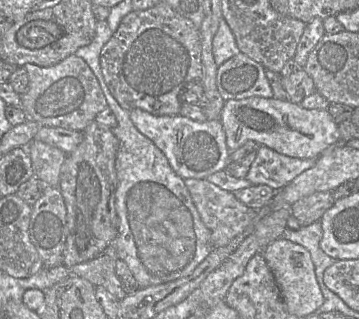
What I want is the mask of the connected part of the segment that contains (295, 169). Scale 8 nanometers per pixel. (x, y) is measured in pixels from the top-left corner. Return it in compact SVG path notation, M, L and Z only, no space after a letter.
M261 145L245 179L252 185L265 184L278 191L316 161L317 158L290 157Z

